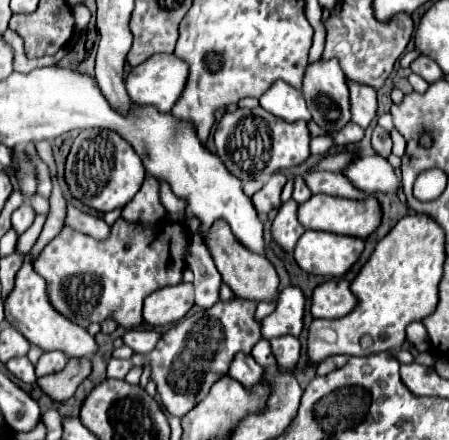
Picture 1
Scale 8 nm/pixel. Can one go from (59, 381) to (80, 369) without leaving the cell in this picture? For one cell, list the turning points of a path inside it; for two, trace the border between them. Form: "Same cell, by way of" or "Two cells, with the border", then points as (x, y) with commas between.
Same cell, by way of (69, 373)

